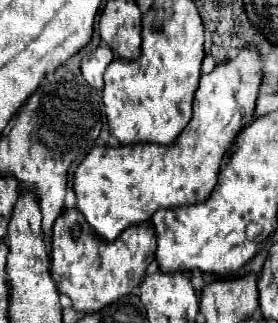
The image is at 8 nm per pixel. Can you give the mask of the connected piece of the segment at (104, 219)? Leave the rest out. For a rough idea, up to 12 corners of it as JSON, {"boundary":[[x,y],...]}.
{"boundary":[[262,61],[202,75],[172,145],[94,147],[76,207],[114,241],[206,201],[254,117]]}

